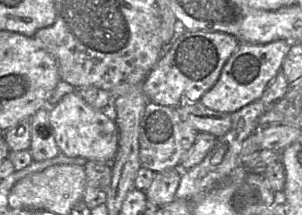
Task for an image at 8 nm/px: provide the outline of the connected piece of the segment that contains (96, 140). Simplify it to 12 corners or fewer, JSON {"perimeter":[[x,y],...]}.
{"perimeter":[[77,92],[49,112],[61,153],[111,164],[113,103],[97,110]]}

